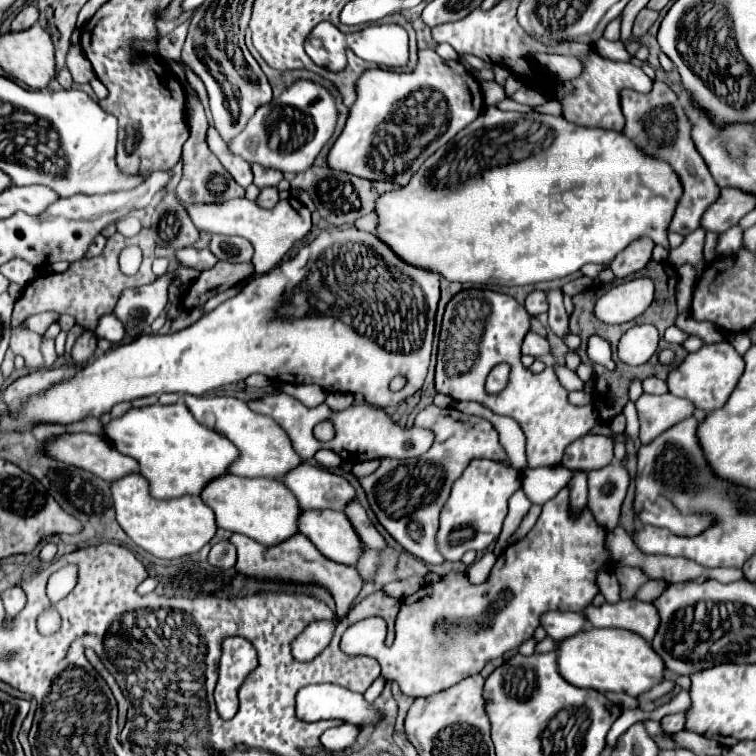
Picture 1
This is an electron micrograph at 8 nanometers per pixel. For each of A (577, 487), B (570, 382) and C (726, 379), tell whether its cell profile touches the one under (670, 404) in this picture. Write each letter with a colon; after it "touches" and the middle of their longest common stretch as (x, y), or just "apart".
A: apart
B: apart
C: touches (682, 397)

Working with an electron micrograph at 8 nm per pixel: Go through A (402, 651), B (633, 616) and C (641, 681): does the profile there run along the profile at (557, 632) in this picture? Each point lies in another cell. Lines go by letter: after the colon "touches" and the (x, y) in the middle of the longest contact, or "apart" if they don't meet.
A: touches (557, 610)
B: touches (585, 618)
C: touches (574, 635)

